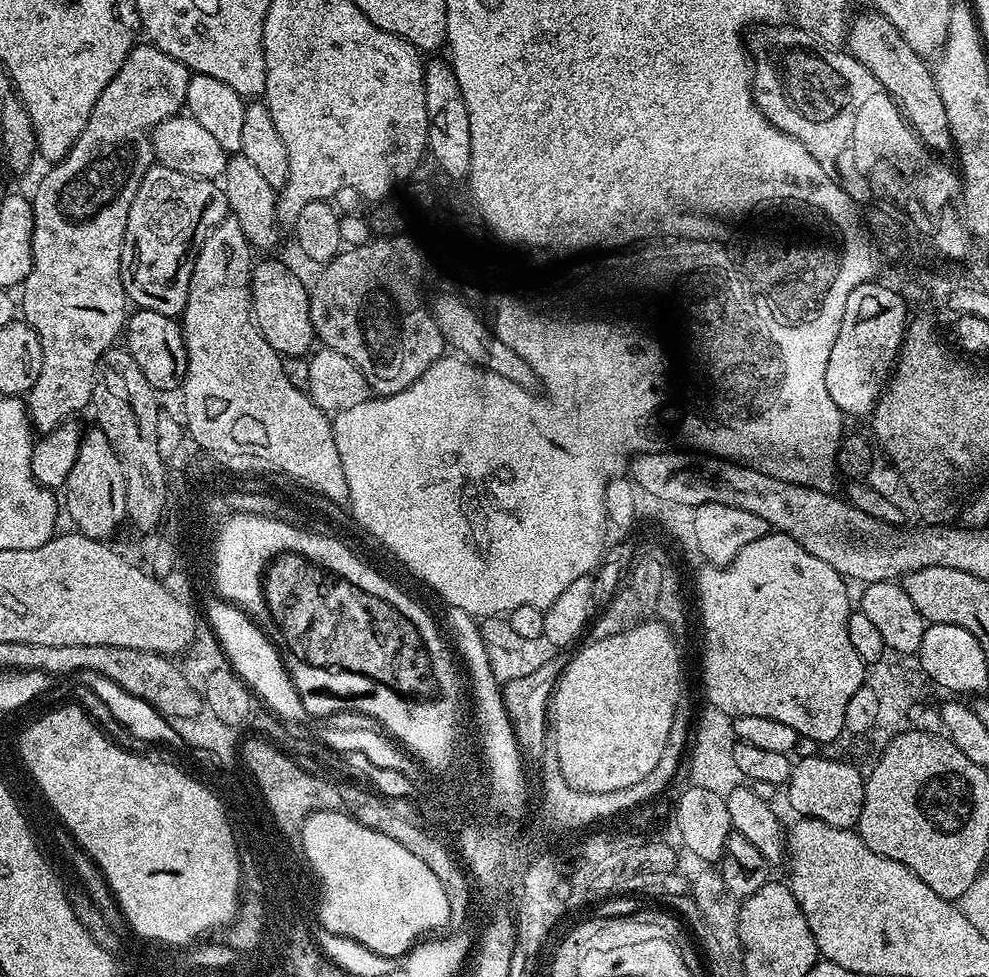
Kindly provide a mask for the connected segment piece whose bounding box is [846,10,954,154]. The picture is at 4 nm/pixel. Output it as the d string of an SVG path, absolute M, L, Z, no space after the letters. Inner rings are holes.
M869 10L851 17L846 37L847 51L882 84L904 118L915 129L924 145L936 154L953 151L952 135L948 129L946 106L938 94L933 71L925 57L919 56L902 38L902 34L881 12Z

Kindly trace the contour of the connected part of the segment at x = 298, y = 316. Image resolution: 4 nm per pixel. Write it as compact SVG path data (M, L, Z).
M264 260L259 264L260 261L252 269L252 318L266 342L270 342L281 357L304 356L314 344L308 305L309 289L306 284L304 288L303 282L286 265L276 260Z

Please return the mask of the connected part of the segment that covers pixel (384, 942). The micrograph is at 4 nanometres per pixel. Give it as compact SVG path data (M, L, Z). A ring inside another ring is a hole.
M347 811L314 812L307 816L302 826L302 846L307 867L312 867L320 879L320 924L334 934L357 940L374 954L400 958L421 938L449 927L450 904L434 870L422 858L414 858L402 842L394 842L394 838L367 828Z

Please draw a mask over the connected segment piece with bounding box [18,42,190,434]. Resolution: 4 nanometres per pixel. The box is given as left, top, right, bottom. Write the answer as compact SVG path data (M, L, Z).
M140 42L128 53L128 57L122 62L118 74L102 90L98 102L92 107L90 118L78 138L72 143L72 148L60 160L51 165L52 168L40 180L40 185L36 188L36 196L31 197L32 202L32 265L30 274L26 277L22 287L18 292L18 304L22 309L22 319L38 334L38 342L42 346L42 370L38 374L38 382L26 394L26 407L28 409L29 421L37 433L43 434L54 430L63 420L75 417L75 412L80 412L83 408L87 409L92 402L92 387L94 386L94 374L100 365L100 358L107 348L113 347L117 343L116 335L123 333L126 328L126 313L130 308L128 295L124 292L122 278L120 277L120 248L124 244L124 231L130 212L130 202L137 190L137 184L144 171L151 168L154 163L152 155L152 142L150 130L155 128L160 120L165 120L167 116L175 116L181 111L182 101L186 94L188 77L190 70L182 62L170 58L162 50L158 50L151 42Z

